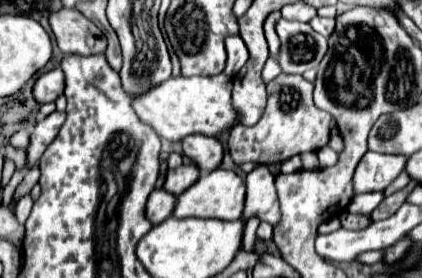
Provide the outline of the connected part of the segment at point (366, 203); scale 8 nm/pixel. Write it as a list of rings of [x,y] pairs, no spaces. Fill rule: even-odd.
[[[375,192],[375,194],[359,194],[351,200],[349,204],[349,212],[351,214],[371,214],[373,208],[383,200],[383,194],[381,192]]]

